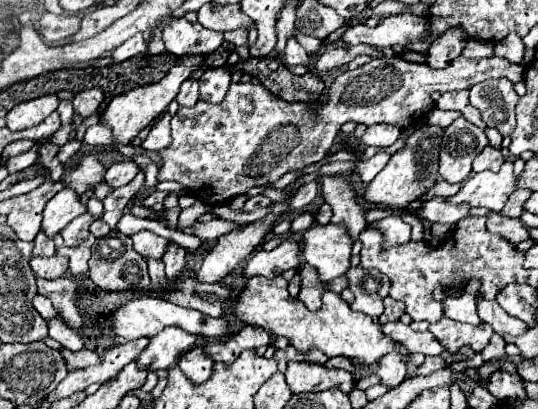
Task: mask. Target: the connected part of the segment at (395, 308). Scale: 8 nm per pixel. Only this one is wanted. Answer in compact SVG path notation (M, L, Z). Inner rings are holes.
M386 297L384 299L384 313L378 315L378 319L374 319L374 323L378 325L384 325L384 323L390 323L390 321L398 321L402 315L404 315L404 303L402 301L396 301L392 297Z

